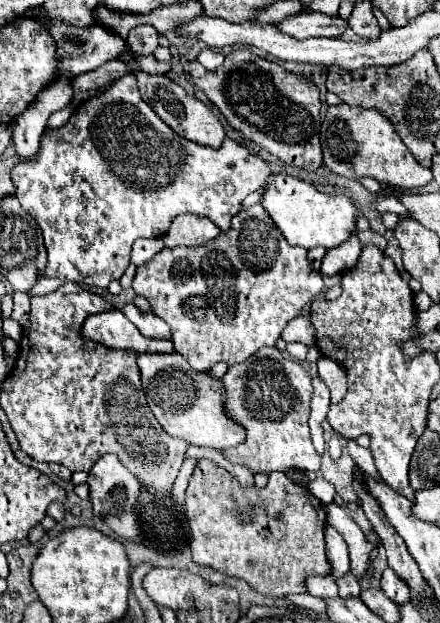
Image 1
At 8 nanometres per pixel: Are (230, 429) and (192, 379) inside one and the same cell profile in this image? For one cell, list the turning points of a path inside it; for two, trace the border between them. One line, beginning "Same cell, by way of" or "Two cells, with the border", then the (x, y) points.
Same cell, by way of (209, 404)

